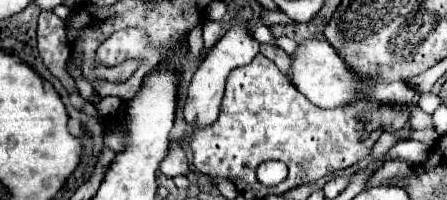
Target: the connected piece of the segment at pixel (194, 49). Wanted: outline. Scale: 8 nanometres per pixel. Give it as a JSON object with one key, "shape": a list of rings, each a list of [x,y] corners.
{"shape":[[[199,23],[189,34],[188,44],[189,49],[194,57],[198,57],[203,48],[202,38],[203,23]]]}

